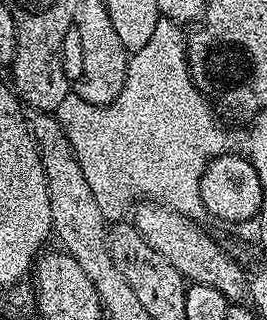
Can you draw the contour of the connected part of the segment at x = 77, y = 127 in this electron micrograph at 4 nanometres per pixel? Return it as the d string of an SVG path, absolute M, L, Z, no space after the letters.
M158 18L152 38L127 58L124 89L108 106L92 105L76 93L60 101L56 112L60 129L64 129L64 137L68 137L68 145L72 145L76 161L80 161L80 169L84 169L88 189L92 189L100 204L118 203L128 198L131 191L134 195L142 195L138 197L163 203L192 220L207 218L206 207L200 197L202 174L210 160L227 154L233 148L230 146L234 143L234 135L214 120L215 108L211 100L192 81L190 67L186 63L186 39L182 31L183 28L172 20Z

